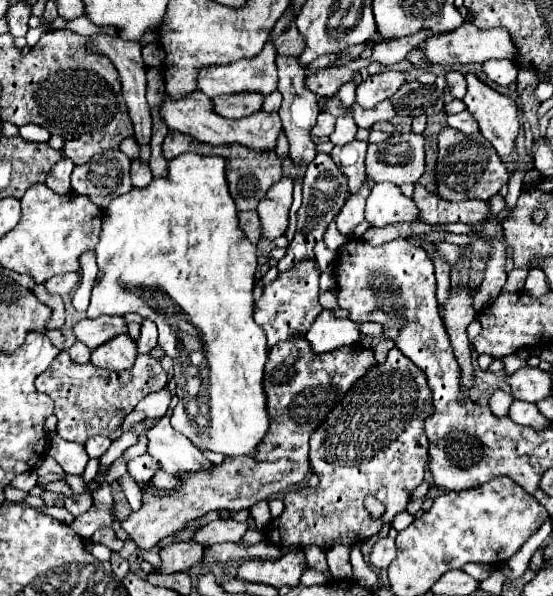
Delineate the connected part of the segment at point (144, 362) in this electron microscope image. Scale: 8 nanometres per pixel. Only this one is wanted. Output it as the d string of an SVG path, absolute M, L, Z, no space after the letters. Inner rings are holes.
M62 351L50 367L36 377L36 389L44 395L48 395L54 401L54 415L58 417L56 433L66 441L86 443L90 435L102 435L112 441L120 437L120 427L130 411L138 405L142 397L148 393L164 389L168 377L162 369L160 361L156 361L150 355L138 355L132 369L126 371L108 371L94 367L92 363L76 365L70 361L68 351Z

